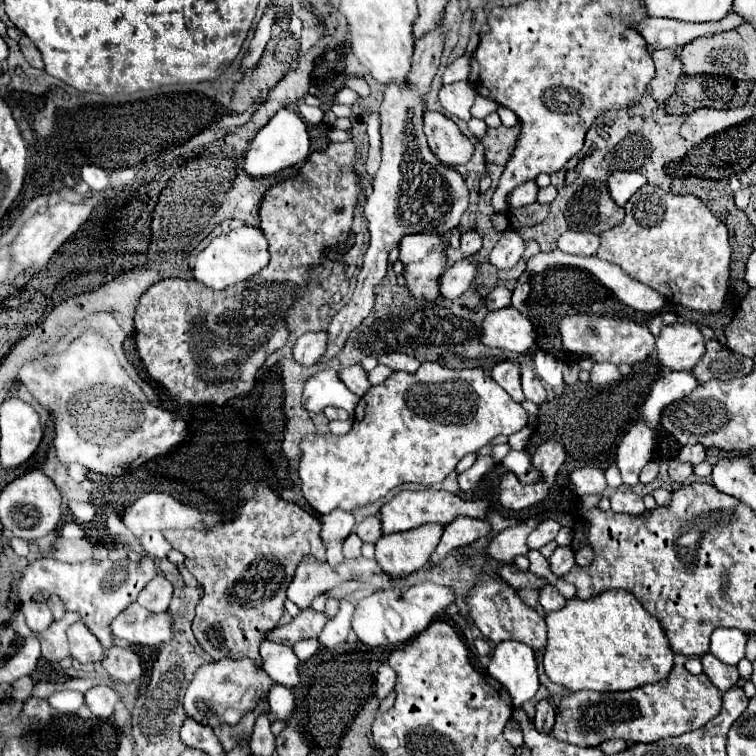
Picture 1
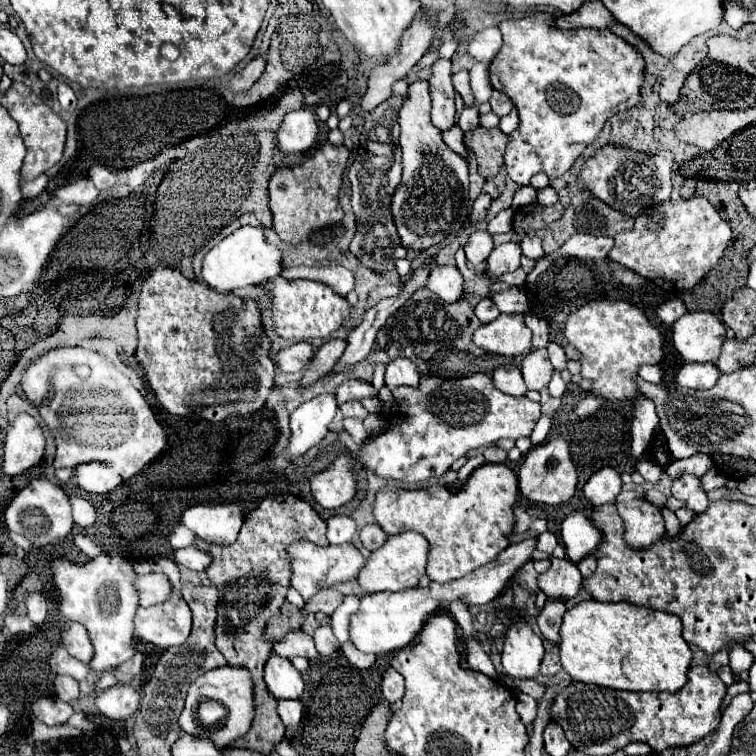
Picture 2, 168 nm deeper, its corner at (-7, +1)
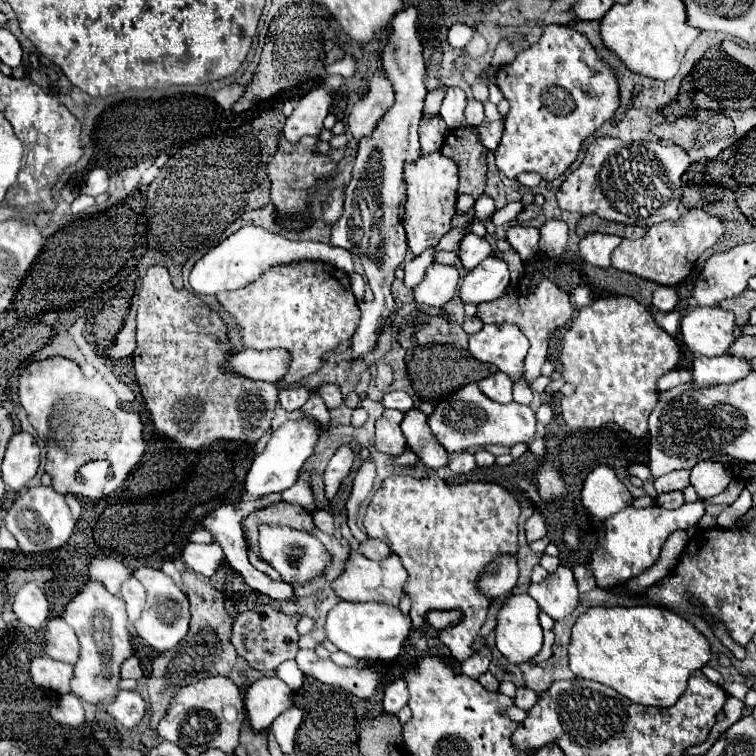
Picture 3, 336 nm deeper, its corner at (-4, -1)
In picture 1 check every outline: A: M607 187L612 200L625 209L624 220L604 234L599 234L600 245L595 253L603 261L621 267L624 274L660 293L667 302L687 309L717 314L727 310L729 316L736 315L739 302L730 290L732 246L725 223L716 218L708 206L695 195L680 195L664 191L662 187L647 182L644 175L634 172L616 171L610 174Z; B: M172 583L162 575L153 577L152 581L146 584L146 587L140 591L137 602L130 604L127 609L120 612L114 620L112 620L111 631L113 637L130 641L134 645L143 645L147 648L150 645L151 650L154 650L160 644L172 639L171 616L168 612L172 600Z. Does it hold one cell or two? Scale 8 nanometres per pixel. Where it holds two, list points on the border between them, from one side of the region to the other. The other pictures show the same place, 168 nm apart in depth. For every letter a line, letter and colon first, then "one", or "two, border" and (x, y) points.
A: two, border (647, 184), (642, 185), (623, 207)
B: two, border (137, 602), (151, 612), (167, 612)

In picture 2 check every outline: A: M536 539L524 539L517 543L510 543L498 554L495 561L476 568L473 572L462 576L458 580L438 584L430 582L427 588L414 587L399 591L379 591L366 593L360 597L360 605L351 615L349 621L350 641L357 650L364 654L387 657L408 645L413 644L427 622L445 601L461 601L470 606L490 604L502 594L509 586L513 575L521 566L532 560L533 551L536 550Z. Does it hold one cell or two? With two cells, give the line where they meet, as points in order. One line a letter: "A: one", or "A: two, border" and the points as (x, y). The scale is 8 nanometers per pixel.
A: one

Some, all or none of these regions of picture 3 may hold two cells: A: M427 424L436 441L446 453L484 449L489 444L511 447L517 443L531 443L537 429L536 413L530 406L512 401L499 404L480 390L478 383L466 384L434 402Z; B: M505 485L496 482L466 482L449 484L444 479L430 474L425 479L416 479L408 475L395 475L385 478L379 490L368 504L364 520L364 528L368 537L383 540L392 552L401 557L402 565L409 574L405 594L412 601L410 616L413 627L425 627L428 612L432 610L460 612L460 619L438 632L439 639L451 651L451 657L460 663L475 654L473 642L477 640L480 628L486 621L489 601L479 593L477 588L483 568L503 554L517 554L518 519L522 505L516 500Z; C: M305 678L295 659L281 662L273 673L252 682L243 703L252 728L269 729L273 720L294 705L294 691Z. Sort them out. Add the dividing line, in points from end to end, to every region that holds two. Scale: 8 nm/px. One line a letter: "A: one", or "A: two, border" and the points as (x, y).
A: one
B: one
C: two, border (274, 672), (283, 681), (293, 691)

